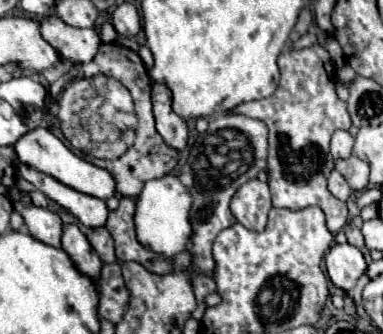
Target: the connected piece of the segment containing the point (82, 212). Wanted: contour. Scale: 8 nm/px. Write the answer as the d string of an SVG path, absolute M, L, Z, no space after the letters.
M20 164L18 172L24 180L28 180L36 188L40 188L48 198L56 200L62 208L70 210L80 220L80 224L84 224L86 228L98 228L98 226L106 224L108 208L106 208L104 200L82 194L82 192L58 182L56 178L42 174L42 172L26 166L26 164Z

